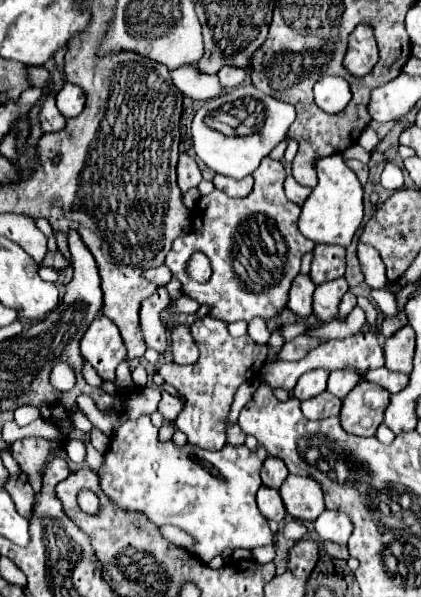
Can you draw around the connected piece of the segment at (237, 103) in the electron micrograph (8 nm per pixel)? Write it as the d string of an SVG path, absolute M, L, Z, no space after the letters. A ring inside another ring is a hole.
M238 86L234 90L226 90L220 96L208 100L196 112L192 120L194 150L198 158L216 174L224 174L230 178L244 178L258 168L264 156L268 156L282 140L286 140L288 128L294 122L294 118L296 114L292 104L274 100L264 92L256 90L254 86ZM240 132L248 136L232 136Z

